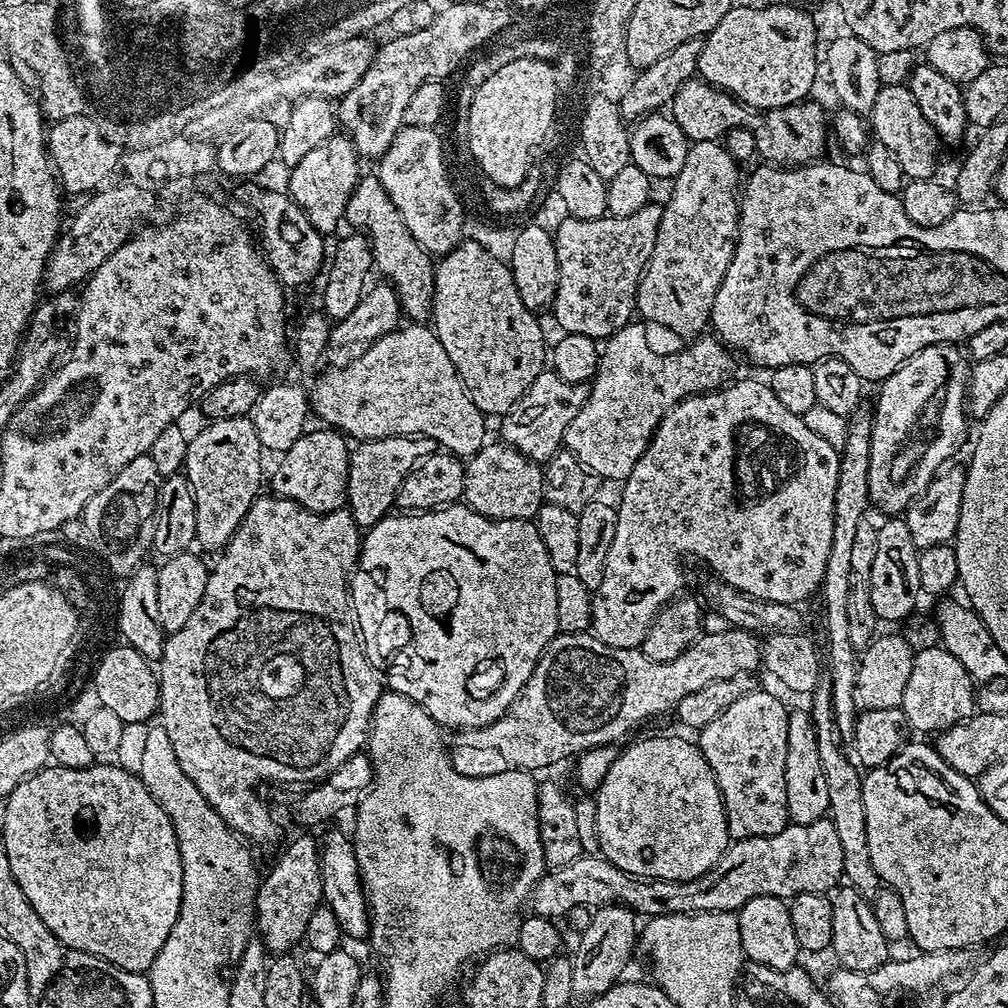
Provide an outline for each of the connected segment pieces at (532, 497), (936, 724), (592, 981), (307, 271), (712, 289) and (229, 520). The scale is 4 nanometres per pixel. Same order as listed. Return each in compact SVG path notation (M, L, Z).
M503 442L485 443L464 467L462 498L468 507L489 520L530 520L544 502L543 469Z
M942 646L919 649L912 657L910 679L906 681L906 690L902 694L899 708L904 712L907 727L911 731L913 728L916 732L932 732L931 734L944 732L950 726L968 720L977 711L973 678L966 674L966 666L962 666L962 662L958 662L958 658L954 658L954 654L950 654Z
M606 904L591 913L588 925L576 944L576 956L571 957L574 978L573 997L591 998L615 986L621 979L620 971L628 964L632 951L638 948L637 913L622 904Z
M256 186L250 187L244 196L262 222L265 234L262 243L264 257L281 285L291 290L314 279L319 270L321 273L326 260L325 237L313 227L291 197L282 190L276 192Z
M698 140L689 147L682 170L671 181L672 193L668 196L668 204L663 205L658 238L636 291L636 312L644 315L643 319L649 325L661 324L687 338L695 337L709 327L716 291L732 261L736 222L740 219L738 193L742 187L742 172L740 176L735 158L722 145L715 140Z
M248 416L214 420L205 423L203 426L205 428L196 437L193 435L189 439L182 474L188 480L188 486L192 491L194 500L194 518L196 519L195 547L201 553L213 552L213 554L216 554L228 545L234 530L238 530L242 518L248 516L250 506L254 503L256 497L261 495L260 475L263 474L264 468L260 465L262 449L258 434L255 433L255 428Z

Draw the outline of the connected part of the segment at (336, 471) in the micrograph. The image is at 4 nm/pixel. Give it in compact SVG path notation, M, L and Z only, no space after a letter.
M320 426L317 432L305 431L294 446L277 459L280 461L272 472L271 491L311 512L323 514L341 511L348 500L349 455L349 441L341 433L324 426Z

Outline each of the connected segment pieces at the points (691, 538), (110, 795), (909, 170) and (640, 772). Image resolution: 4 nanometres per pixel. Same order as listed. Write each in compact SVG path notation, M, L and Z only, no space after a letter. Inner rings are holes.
M763 379L740 380L737 384L732 382L727 386L721 386L715 392L701 392L698 396L688 396L685 400L679 400L662 418L652 439L648 441L642 458L638 458L634 470L630 470L627 480L623 481L621 488L624 489L620 492L620 502L615 505L617 525L614 526L613 541L610 542L609 553L606 554L605 574L602 584L594 591L592 598L592 635L606 646L639 649L653 618L681 591L680 583L683 580L685 583L686 576L680 573L680 559L691 552L698 559L705 560L709 564L705 565L725 584L734 586L748 596L770 602L799 605L800 600L806 599L811 592L813 595L824 581L826 558L830 558L830 542L834 538L834 490L838 482L839 469L839 451L810 430L804 417L790 414L790 410L786 410L786 406L782 406L782 402L774 398L774 390Z
M94 762L88 768L62 768L59 766L45 766L39 772L26 778L6 798L8 804L4 808L4 828L2 835L6 838L6 854L10 857L10 870L14 870L14 878L18 886L22 886L22 894L38 910L38 918L46 922L49 930L66 946L74 950L82 950L110 962L114 966L122 966L131 972L147 973L152 967L154 958L162 950L166 938L170 938L170 930L174 930L174 922L180 916L180 903L184 889L184 871L178 838L174 834L174 826L154 802L154 798L146 790L135 771L127 772L124 768L112 764L116 762Z
M885 84L881 87L877 97L874 98L870 113L870 132L871 135L873 132L872 136L890 150L890 154L897 160L908 180L933 179L938 137L933 132L930 122L922 118L922 112L918 110L910 90L904 84Z
M652 736L649 740L640 740L637 744L630 745L625 752L623 749L617 755L614 766L606 770L606 778L602 778L602 786L594 793L594 814L598 818L599 855L609 860L614 866L618 866L618 870L626 870L632 876L649 876L655 880L693 880L706 874L706 870L713 868L720 861L730 843L720 787L703 752L693 741L691 744L690 741L679 740L676 736Z

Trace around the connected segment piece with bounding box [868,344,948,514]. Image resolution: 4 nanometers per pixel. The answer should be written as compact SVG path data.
M934 344L918 350L909 360L904 361L894 374L890 374L879 385L880 397L876 400L876 408L872 412L872 437L870 438L870 462L868 463L868 481L870 490L868 499L876 504L884 514L900 514L905 511L902 507L902 480L908 480L908 468L892 468L896 466L898 458L896 448L900 440L904 440L910 432L912 422L916 422L920 412L928 412L932 406L934 394L946 394L948 384L942 384L942 364L936 358L934 364Z

